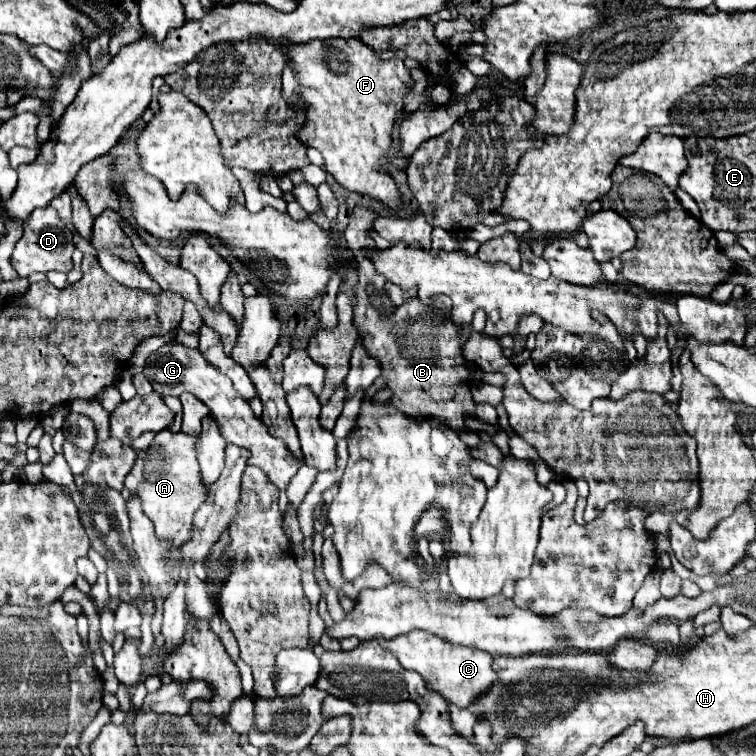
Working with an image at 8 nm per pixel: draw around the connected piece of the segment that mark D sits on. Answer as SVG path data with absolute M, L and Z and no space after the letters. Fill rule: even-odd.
M47 206L31 212L31 216L25 220L25 234L15 246L11 264L15 266L17 274L23 278L27 278L33 272L43 272L43 274L51 270L69 272L73 268L73 260L71 260L73 250L75 250L73 232L63 224L59 214L51 206Z

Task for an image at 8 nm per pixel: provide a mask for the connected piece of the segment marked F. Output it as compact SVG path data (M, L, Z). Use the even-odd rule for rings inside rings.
M361 38L311 40L305 44L283 40L283 46L289 58L289 66L283 70L283 96L291 108L301 108L305 112L305 122L297 132L299 140L323 154L325 170L343 188L381 200L389 208L401 206L401 194L395 180L379 170L385 166L385 158L391 152L391 130L395 120L401 116L401 100L411 88L407 82L397 78L395 63L381 60L375 50L361 42Z

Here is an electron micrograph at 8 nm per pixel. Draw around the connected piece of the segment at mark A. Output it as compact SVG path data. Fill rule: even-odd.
M179 434L179 446L173 442L163 442L157 446L149 446L145 450L137 450L137 460L133 470L125 478L125 488L131 496L139 496L143 502L143 512L155 524L157 536L169 540L173 546L181 546L191 538L193 532L193 516L199 506L205 502L207 488L199 476L199 464L195 460L195 438ZM175 452L185 458L175 458Z

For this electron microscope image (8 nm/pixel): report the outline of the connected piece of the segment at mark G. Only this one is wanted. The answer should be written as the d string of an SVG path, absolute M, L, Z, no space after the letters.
M177 342L167 344L147 358L143 374L147 376L147 380L151 382L155 392L159 392L161 396L181 396L183 392L197 396L205 406L209 406L225 440L247 448L251 452L247 462L251 466L261 468L279 490L287 488L291 476L301 466L301 460L291 456L291 452L287 450L287 444L283 440L269 434L269 428L261 420L257 420L249 402L243 400L237 394L237 390L231 386L231 380L227 380L227 376L223 376L215 368L211 368L211 364L207 364L207 360L199 354L199 350L187 348Z

